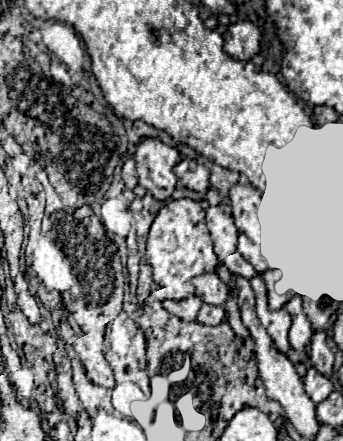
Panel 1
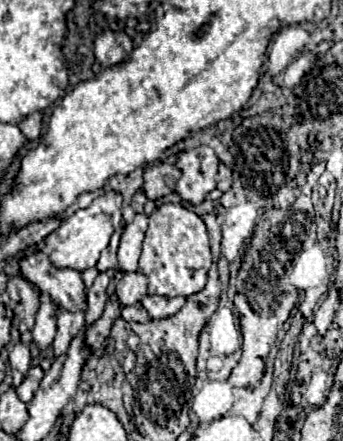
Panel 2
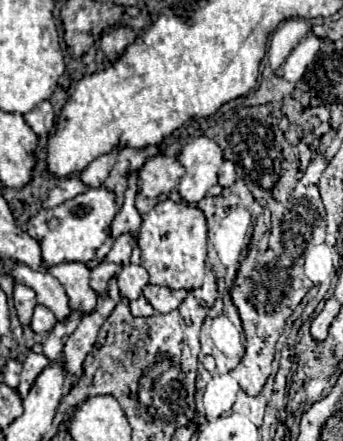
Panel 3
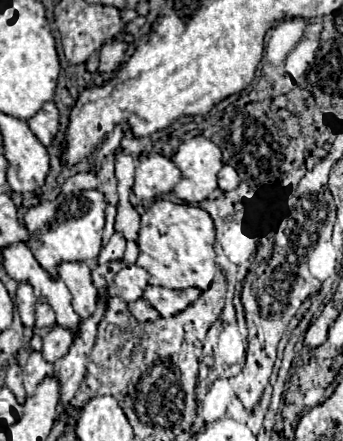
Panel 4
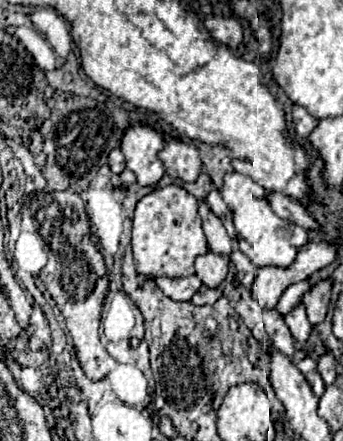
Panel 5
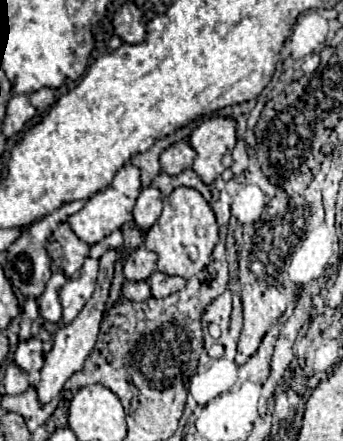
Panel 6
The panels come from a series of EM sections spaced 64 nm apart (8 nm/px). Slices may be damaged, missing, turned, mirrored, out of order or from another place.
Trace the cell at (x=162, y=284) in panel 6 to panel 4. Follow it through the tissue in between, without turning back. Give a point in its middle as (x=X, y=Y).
(x=168, y=303)

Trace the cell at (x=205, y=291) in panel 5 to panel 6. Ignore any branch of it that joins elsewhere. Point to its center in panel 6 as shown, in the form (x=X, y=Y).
(x=136, y=291)

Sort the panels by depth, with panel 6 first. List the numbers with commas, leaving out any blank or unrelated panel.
6, 1, 2, 5, 3, 4

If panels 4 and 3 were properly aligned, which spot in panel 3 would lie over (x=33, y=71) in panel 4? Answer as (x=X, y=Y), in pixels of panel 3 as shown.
(x=32, y=71)

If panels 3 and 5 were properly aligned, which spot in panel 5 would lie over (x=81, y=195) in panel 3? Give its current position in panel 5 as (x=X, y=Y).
(x=259, y=203)

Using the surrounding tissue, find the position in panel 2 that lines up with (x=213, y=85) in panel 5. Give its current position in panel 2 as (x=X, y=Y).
(x=124, y=108)

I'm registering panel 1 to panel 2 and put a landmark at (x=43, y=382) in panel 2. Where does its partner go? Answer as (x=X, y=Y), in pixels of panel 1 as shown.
(x=298, y=386)

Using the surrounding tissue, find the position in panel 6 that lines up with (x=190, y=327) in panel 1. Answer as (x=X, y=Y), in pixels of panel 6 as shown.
(x=162, y=306)

